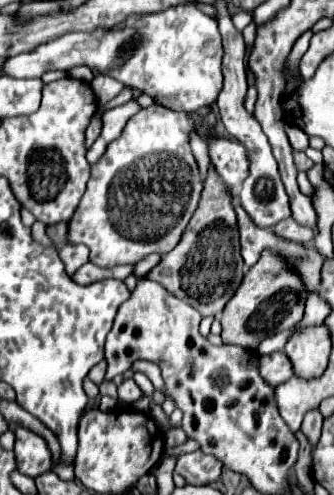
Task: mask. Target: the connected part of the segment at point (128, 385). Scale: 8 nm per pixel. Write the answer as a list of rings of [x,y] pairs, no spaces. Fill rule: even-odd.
[[[125,379],[121,385],[119,385],[119,399],[125,401],[125,403],[133,403],[137,399],[143,397],[143,391],[139,389],[139,385],[133,381],[133,379]]]

